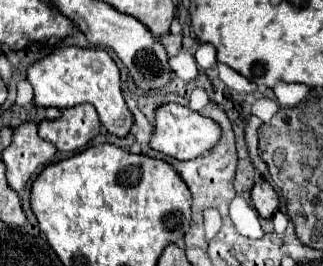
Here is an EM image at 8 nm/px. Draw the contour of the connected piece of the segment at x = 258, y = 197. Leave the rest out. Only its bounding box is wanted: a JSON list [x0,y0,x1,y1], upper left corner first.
[252,181,278,217]

